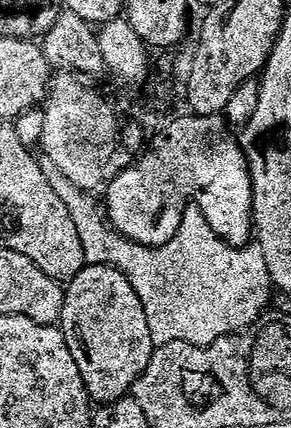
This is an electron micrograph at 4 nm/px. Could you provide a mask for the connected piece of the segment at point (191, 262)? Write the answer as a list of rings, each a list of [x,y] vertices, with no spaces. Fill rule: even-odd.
[[[41,155],[39,161],[42,174],[46,174],[46,182],[50,182],[54,194],[58,194],[58,198],[66,202],[66,210],[70,210],[70,219],[74,222],[75,233],[81,242],[84,263],[109,264],[111,268],[126,274],[134,286],[134,294],[138,294],[142,302],[142,310],[146,310],[146,326],[150,326],[153,345],[175,340],[207,344],[229,330],[247,328],[269,307],[268,299],[274,293],[274,285],[266,270],[266,258],[262,258],[260,245],[255,242],[239,246],[226,243],[218,234],[214,234],[214,230],[210,230],[210,222],[206,222],[202,210],[196,204],[185,203],[184,211],[175,221],[167,241],[155,246],[139,244],[127,240],[121,232],[105,223],[97,201],[96,204],[92,201],[91,191],[74,186],[74,182],[70,182],[70,178],[66,178],[66,174],[62,174],[62,170],[58,170],[58,166],[54,166],[48,156]]]

